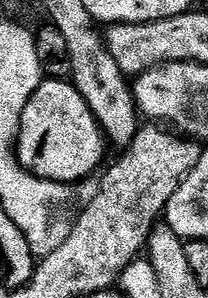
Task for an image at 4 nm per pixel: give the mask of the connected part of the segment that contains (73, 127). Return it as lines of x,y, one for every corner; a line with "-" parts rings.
45,79
40,83
22,114
20,133
16,135
16,159
20,165
43,180
76,186
105,163
104,148
104,130
79,90
68,80

